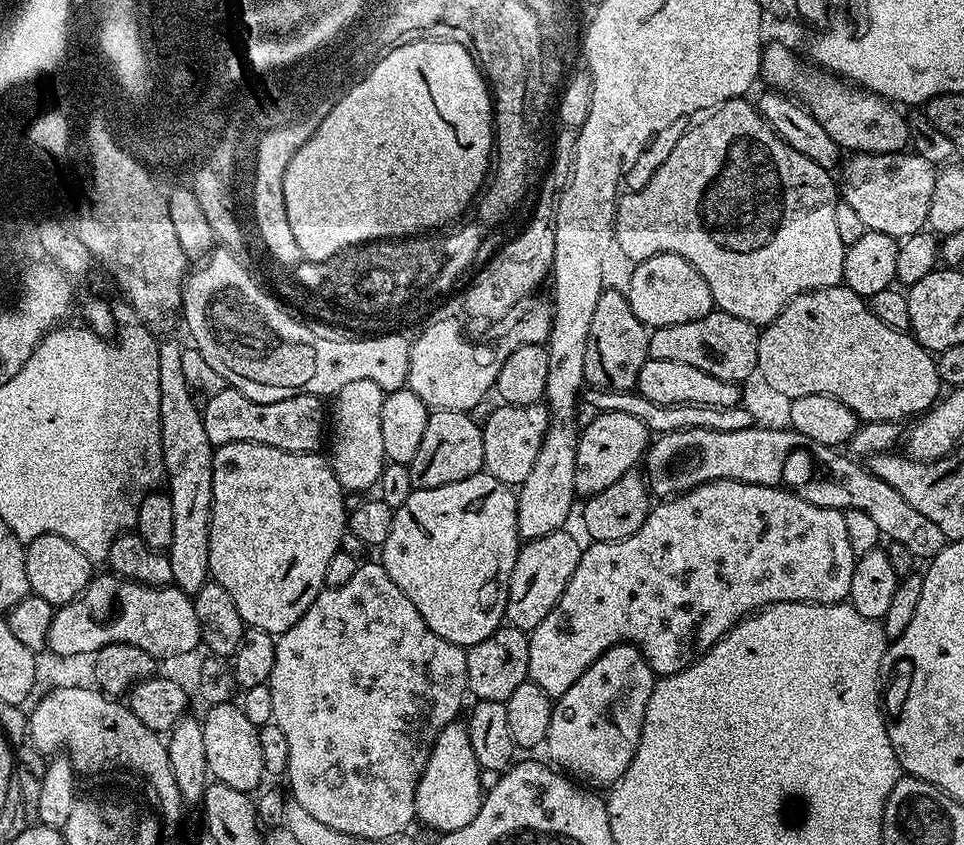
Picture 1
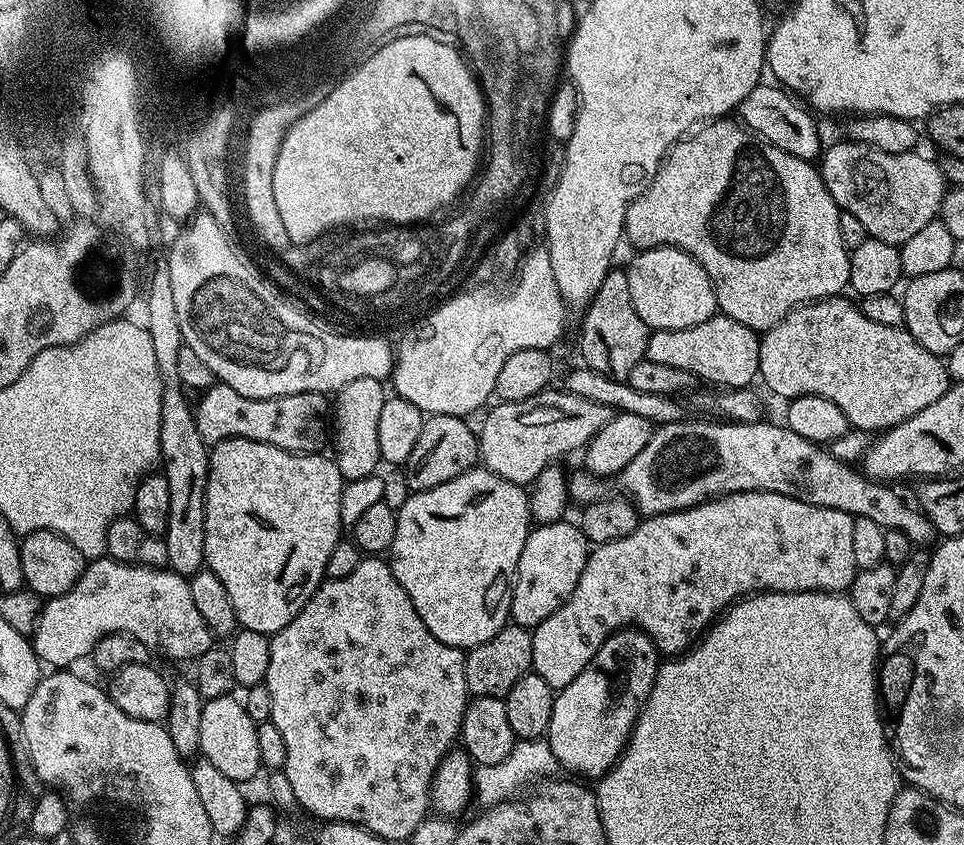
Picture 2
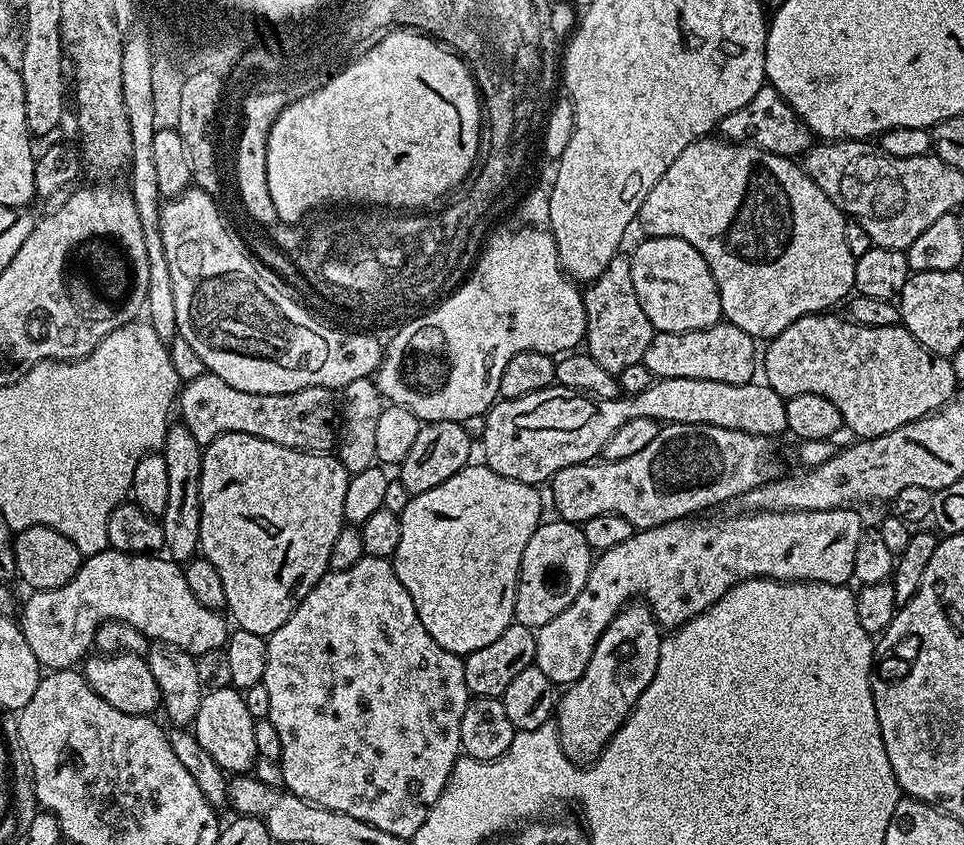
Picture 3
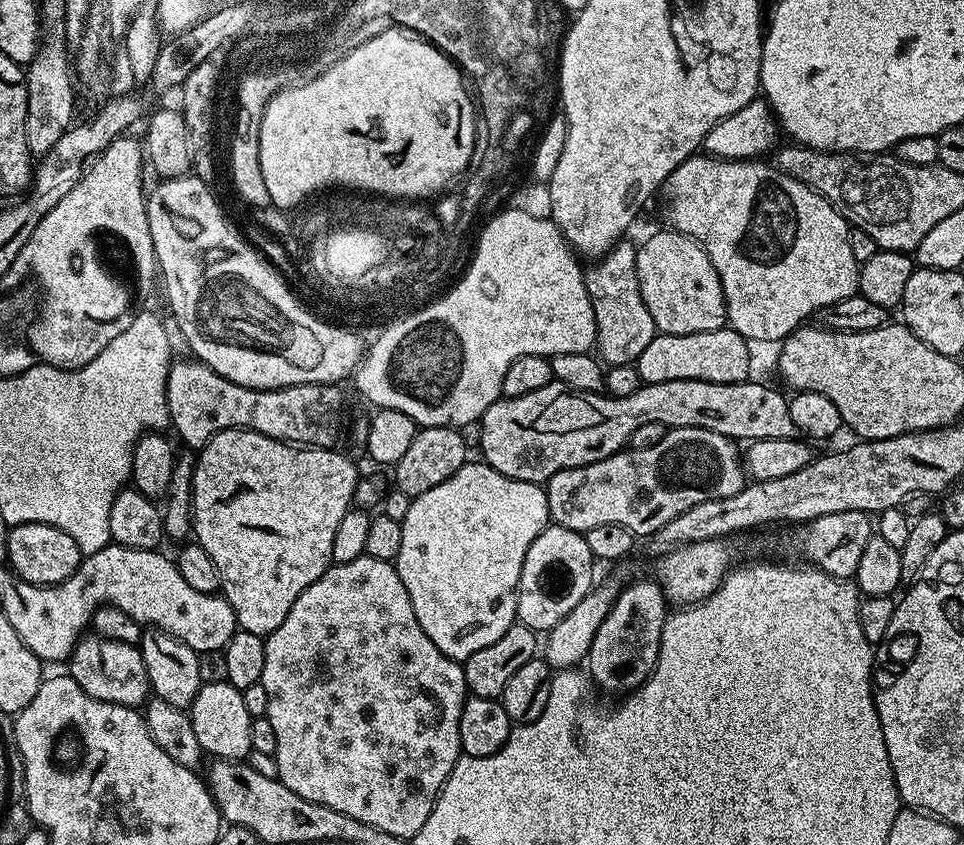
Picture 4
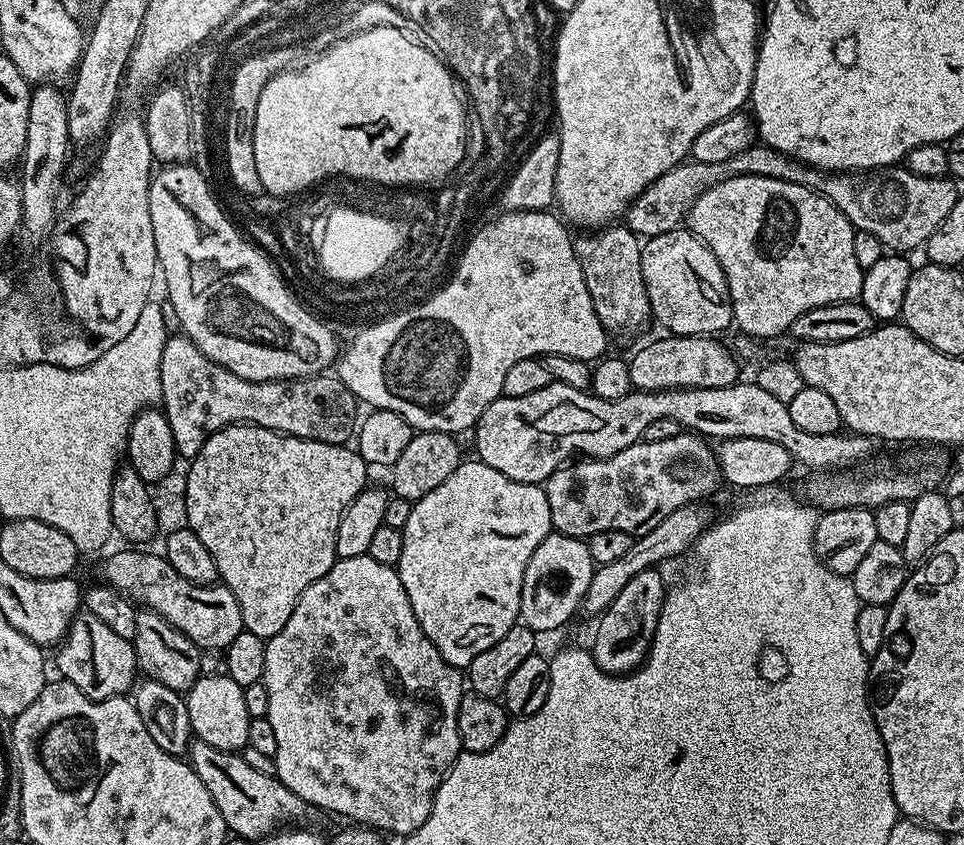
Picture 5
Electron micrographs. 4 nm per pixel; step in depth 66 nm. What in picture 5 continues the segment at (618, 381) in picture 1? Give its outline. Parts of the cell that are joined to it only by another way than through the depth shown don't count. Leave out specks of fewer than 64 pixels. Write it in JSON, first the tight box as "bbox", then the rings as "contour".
{"bbox":[572,226,652,337],"contour":[[[626,226],[588,230],[572,241],[572,249],[582,266],[582,278],[586,278],[586,290],[590,290],[590,298],[598,314],[598,322],[602,322],[609,337],[636,336],[652,320],[646,282],[642,282],[641,247],[641,237]]]}

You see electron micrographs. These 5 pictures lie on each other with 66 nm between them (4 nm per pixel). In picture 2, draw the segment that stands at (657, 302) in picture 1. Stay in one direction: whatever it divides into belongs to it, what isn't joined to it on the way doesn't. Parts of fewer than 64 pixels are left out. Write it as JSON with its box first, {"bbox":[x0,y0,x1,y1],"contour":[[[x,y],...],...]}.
{"bbox":[626,248,717,330],"contour":[[[645,248],[635,253],[632,265],[626,268],[630,282],[630,302],[634,302],[634,310],[638,310],[638,318],[646,322],[649,330],[686,330],[690,326],[698,326],[698,322],[706,322],[717,315],[716,291],[706,274],[706,270],[690,254],[681,248]]]}

